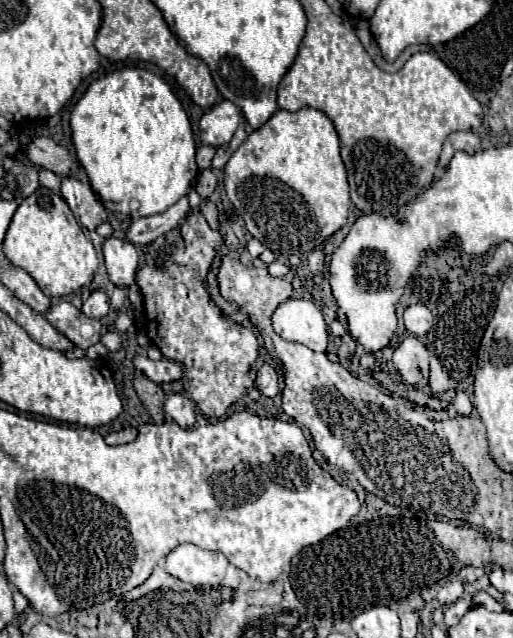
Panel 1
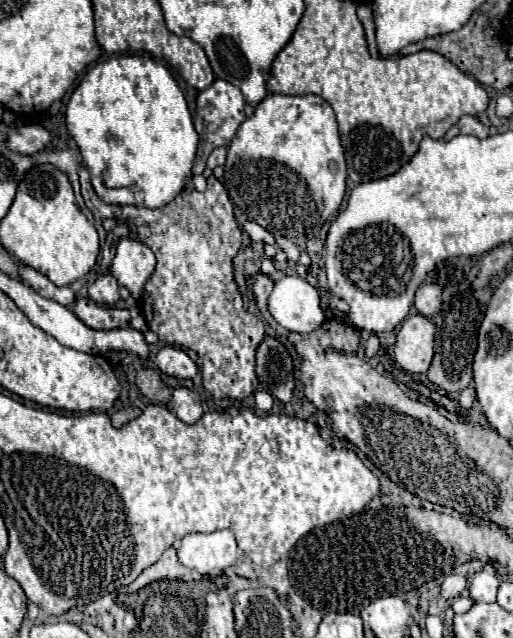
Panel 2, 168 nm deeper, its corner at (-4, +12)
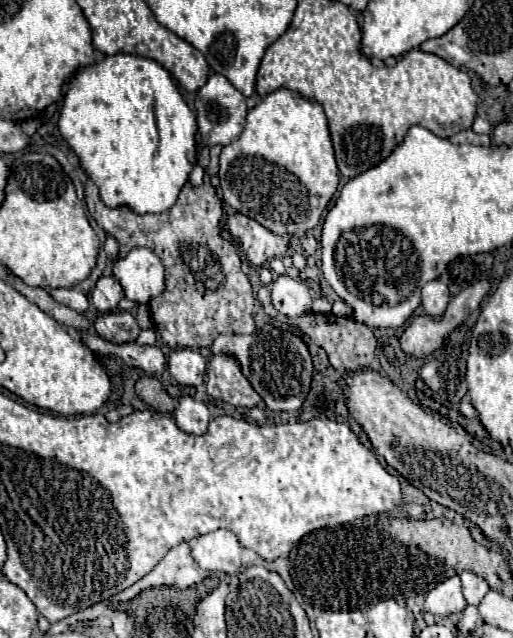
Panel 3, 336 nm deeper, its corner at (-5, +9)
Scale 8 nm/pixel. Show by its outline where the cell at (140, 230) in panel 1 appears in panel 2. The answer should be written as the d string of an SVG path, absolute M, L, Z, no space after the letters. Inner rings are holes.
M214 80L214 84L206 90L202 90L198 94L198 100L196 100L196 118L194 118L194 126L196 126L196 132L200 136L200 144L198 144L198 154L193 166L193 175L203 174L204 168L206 168L207 158L210 156L210 152L218 146L224 146L228 144L228 140L232 140L232 136L236 134L238 126L244 122L244 96L240 92L240 88L236 88L234 84L226 82L226 80Z

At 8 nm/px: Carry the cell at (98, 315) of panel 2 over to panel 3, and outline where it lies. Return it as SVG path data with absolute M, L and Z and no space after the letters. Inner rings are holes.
M107 313L99 315L93 323L99 337L111 343L131 343L139 337L141 329L131 313Z

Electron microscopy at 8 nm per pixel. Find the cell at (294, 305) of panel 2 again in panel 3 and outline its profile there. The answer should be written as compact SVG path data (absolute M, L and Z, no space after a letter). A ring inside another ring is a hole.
M281 275L271 283L273 305L279 313L287 317L299 317L311 311L311 295L303 281L291 279L289 275Z

